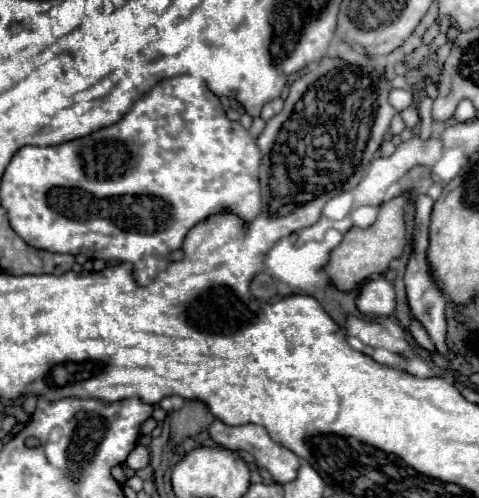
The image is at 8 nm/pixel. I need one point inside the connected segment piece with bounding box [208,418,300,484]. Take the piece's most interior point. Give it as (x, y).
(279, 461)

